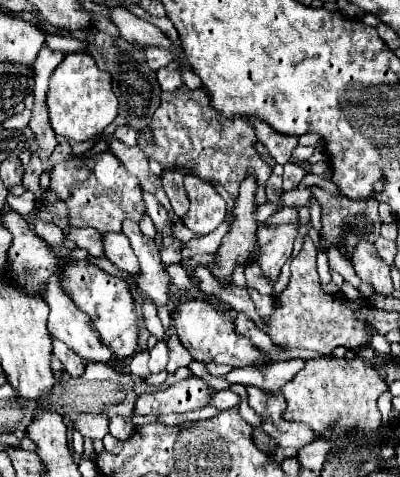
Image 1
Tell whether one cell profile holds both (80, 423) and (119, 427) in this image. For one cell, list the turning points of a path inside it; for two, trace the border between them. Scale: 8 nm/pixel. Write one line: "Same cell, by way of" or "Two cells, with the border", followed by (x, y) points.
Two cells, with the border (108, 434), (110, 418)

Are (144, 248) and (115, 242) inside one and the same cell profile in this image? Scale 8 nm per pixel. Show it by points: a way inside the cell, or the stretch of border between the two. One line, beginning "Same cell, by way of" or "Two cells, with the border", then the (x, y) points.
Two cells, with the border (122, 232), (129, 238), (131, 247), (133, 248), (133, 251), (135, 252), (135, 255), (138, 259), (138, 273), (134, 276)

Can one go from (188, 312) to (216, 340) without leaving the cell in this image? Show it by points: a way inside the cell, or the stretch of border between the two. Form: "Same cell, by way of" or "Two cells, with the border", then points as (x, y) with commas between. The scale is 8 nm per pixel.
Same cell, by way of (204, 331)

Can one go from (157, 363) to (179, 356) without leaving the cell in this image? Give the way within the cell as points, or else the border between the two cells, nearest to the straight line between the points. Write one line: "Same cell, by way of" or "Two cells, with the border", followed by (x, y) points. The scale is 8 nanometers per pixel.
Two cells, with the border (166, 340), (167, 347), (169, 348), (169, 358), (166, 366), (166, 371)

